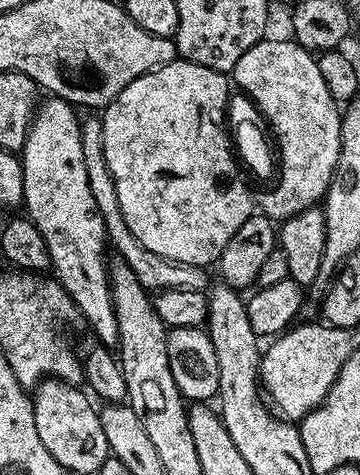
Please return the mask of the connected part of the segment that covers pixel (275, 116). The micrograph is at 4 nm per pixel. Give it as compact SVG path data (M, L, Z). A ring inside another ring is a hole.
M293 39L270 40L257 41L251 49L244 51L240 63L236 63L232 81L254 102L264 118L267 125L264 140L268 141L271 146L277 147L276 153L270 159L274 170L269 174L268 184L263 186L262 194L257 194L256 205L267 217L281 223L285 217L297 218L305 209L315 208L325 198L330 181L334 177L334 168L340 159L342 113L339 102L332 99L327 85L324 84L315 54ZM282 177L286 177L282 191L274 191L278 189L278 185L282 185Z

